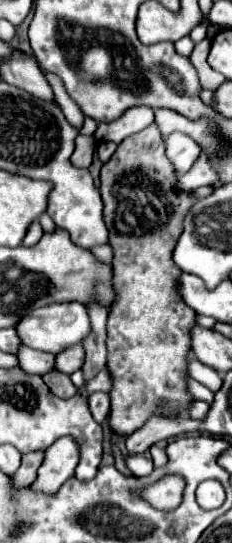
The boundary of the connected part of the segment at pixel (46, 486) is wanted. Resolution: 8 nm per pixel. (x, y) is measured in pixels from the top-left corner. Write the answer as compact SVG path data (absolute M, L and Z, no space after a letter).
M61 437L57 439L47 451L45 461L39 467L39 475L33 483L35 489L55 493L67 477L73 475L75 467L79 463L79 445L73 437Z

